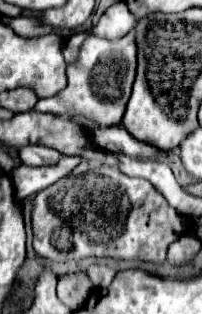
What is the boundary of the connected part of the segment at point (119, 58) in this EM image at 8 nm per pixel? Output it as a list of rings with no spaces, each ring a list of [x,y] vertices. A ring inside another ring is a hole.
[[[130,32],[118,40],[106,40],[94,34],[88,36],[86,44],[82,46],[78,64],[70,64],[66,72],[68,72],[68,86],[52,98],[40,98],[34,106],[36,112],[50,112],[84,122],[90,120],[98,126],[120,124],[136,74],[134,34]]]

